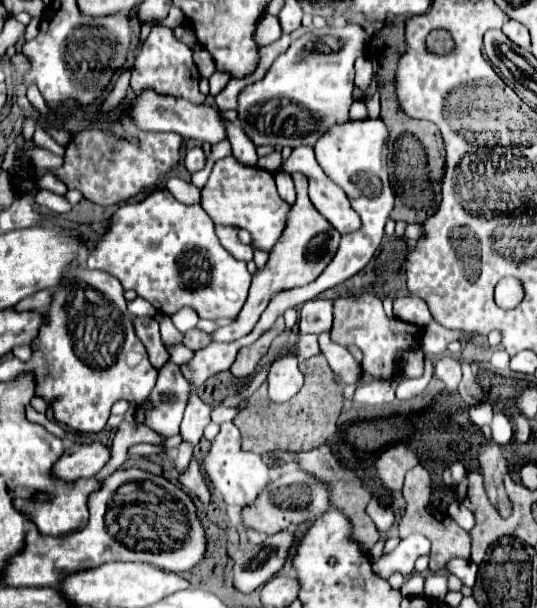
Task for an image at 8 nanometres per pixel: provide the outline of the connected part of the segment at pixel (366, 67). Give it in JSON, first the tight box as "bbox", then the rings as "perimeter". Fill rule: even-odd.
{"bbox":[355,57,373,91],"perimeter":[[[359,57],[355,61],[355,85],[363,91],[367,91],[369,83],[371,83],[371,75],[373,75],[373,65],[367,57]]]}

